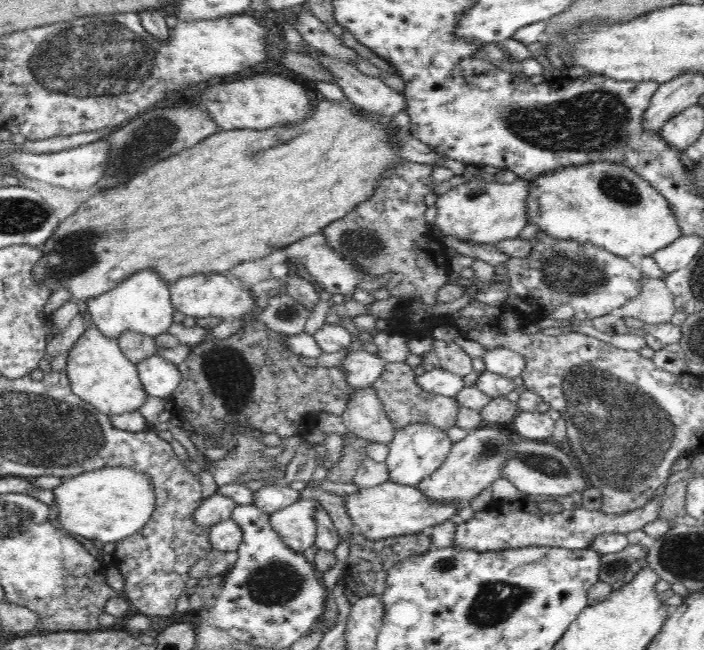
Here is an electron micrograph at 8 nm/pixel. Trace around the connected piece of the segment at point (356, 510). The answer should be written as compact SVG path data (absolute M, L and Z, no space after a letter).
M386 481L378 486L359 488L357 492L345 496L347 513L354 524L355 531L370 540L384 539L428 532L434 525L451 519L456 511L465 504L444 504L430 502L416 486L404 486Z

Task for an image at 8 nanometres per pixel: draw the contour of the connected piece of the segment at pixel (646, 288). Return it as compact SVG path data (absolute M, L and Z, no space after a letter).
M642 277L640 296L622 306L624 316L643 320L645 324L664 324L672 320L677 311L674 296L665 284L665 279Z

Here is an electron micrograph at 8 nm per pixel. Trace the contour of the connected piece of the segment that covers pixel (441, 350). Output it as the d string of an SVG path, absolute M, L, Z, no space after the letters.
M435 340L432 350L421 358L426 371L442 369L461 377L468 376L472 369L470 356L457 343Z

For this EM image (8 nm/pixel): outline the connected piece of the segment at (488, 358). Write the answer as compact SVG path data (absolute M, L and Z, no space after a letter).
M506 347L487 350L482 358L486 371L511 379L521 376L526 366L524 355Z

